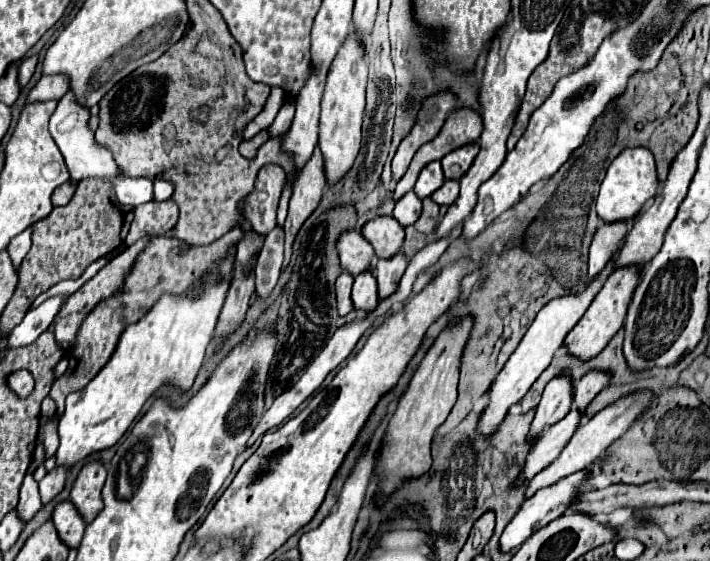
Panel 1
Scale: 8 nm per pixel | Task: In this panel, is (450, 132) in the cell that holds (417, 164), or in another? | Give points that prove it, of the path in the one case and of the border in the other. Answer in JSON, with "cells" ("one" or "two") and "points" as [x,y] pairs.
{"cells":"one","points":[[437,153]]}

